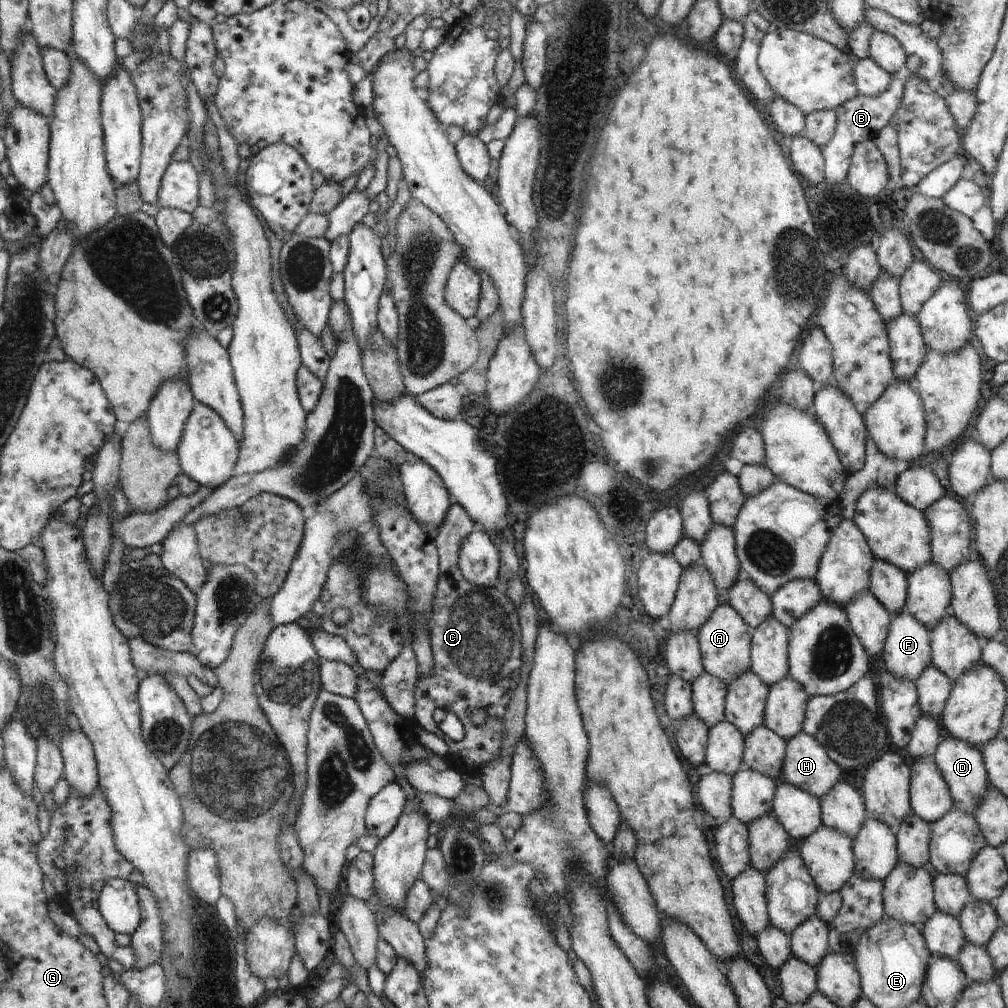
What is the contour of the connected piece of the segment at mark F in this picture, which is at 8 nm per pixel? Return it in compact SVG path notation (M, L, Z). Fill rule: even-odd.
M902 610L896 616L893 616L884 643L883 653L881 654L886 671L897 679L915 683L922 671L931 666L929 631L923 624L914 620L914 617L906 610Z

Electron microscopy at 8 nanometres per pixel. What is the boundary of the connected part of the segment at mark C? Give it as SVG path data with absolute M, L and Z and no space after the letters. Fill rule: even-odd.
M453 500L451 507L446 511L445 519L439 526L439 532L433 539L437 546L439 556L439 579L437 592L434 595L433 611L431 612L432 622L429 625L429 637L433 658L431 675L427 677L417 677L417 683L414 691L416 722L422 729L438 738L442 738L449 748L445 759L451 768L460 774L467 773L470 776L482 776L482 770L490 763L499 758L501 746L503 743L503 724L507 711L507 704L512 698L514 689L521 678L523 661L523 648L521 645L521 626L517 617L517 608L509 597L499 590L500 584L496 587L482 588L470 581L462 574L459 567L459 544L466 535L474 531L474 523L456 500ZM482 708L487 714L486 720L481 725L472 723L472 712ZM434 710L448 710L456 714L456 718L462 722L465 728L465 736L461 741L450 739L438 727L438 724L432 718Z

